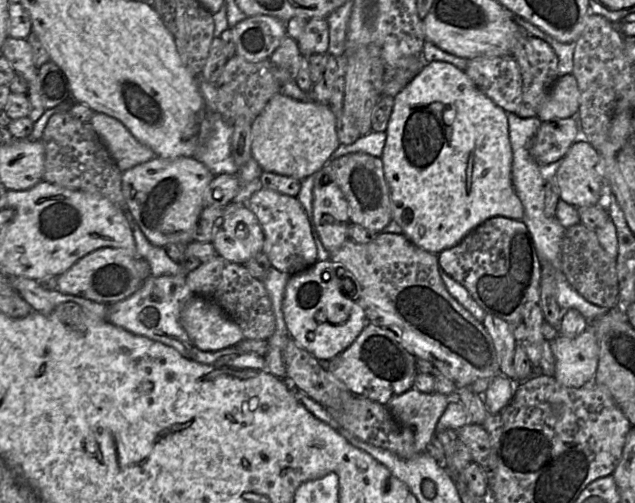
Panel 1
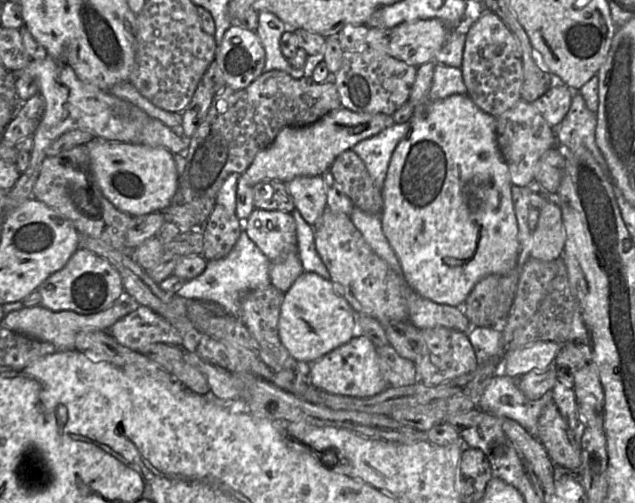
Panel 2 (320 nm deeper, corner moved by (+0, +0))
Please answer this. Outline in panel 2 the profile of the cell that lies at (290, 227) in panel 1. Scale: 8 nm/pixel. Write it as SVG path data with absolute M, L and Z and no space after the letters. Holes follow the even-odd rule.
M255 208L243 222L243 230L271 262L282 262L288 254L298 253L297 226L292 213Z

